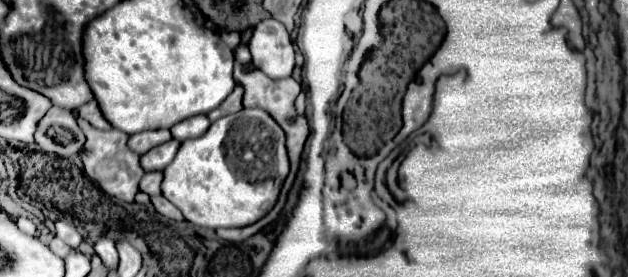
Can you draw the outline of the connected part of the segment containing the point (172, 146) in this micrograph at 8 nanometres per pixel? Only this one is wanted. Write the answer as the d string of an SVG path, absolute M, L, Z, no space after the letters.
M167 140L165 144L159 144L157 148L151 148L149 152L141 154L141 168L145 172L151 172L151 170L163 170L171 160L173 156L177 154L181 142L179 140Z

